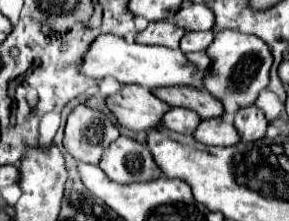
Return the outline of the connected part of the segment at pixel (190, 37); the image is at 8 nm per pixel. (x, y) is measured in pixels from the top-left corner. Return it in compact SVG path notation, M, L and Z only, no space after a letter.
M188 32L180 42L180 50L184 54L196 52L196 50L206 50L212 40L214 40L214 32Z

